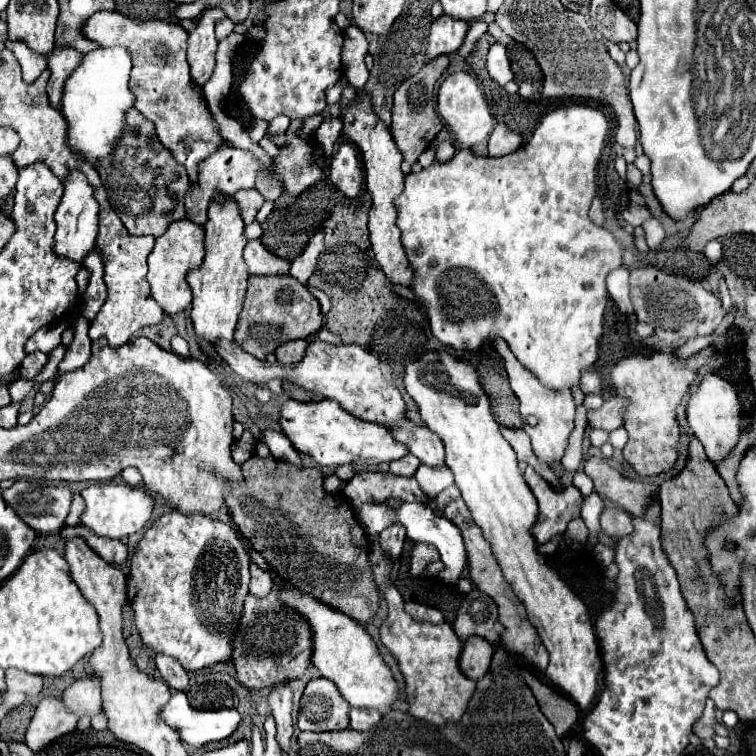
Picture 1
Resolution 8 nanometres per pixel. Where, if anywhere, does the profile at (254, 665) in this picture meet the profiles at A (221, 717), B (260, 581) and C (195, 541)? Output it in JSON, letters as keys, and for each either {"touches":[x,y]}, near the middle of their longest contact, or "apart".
{"A":"apart","B":{"touches":[263,597]},"C":{"touches":[237,627]}}

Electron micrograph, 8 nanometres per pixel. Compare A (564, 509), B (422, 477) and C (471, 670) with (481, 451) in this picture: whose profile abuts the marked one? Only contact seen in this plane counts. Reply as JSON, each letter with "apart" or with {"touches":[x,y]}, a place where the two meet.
{"A":{"touches":[537,507]},"B":{"touches":[451,474]},"C":"apart"}

